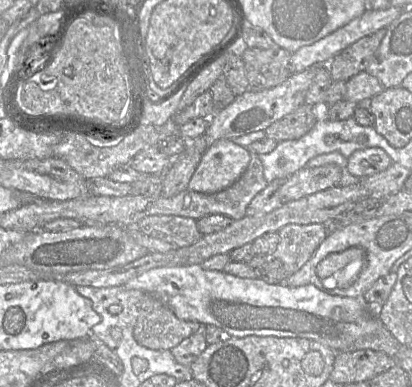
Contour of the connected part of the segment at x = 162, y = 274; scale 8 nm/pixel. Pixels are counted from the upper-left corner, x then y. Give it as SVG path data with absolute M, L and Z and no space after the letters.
M200 264L153 268L129 280L124 286L158 297L179 319L196 321L202 326L217 326L236 338L247 336L306 338L328 346L338 353L346 352L346 346L357 338L376 335L385 329L377 316L377 308L363 297L330 295L314 285L290 287L286 284L269 284L260 278L240 278L225 271L206 270Z

